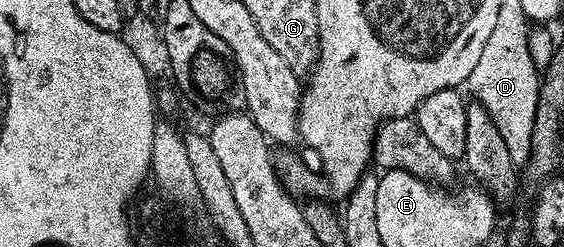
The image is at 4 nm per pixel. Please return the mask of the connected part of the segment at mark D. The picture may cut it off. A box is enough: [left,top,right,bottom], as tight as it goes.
[465,18,541,166]

